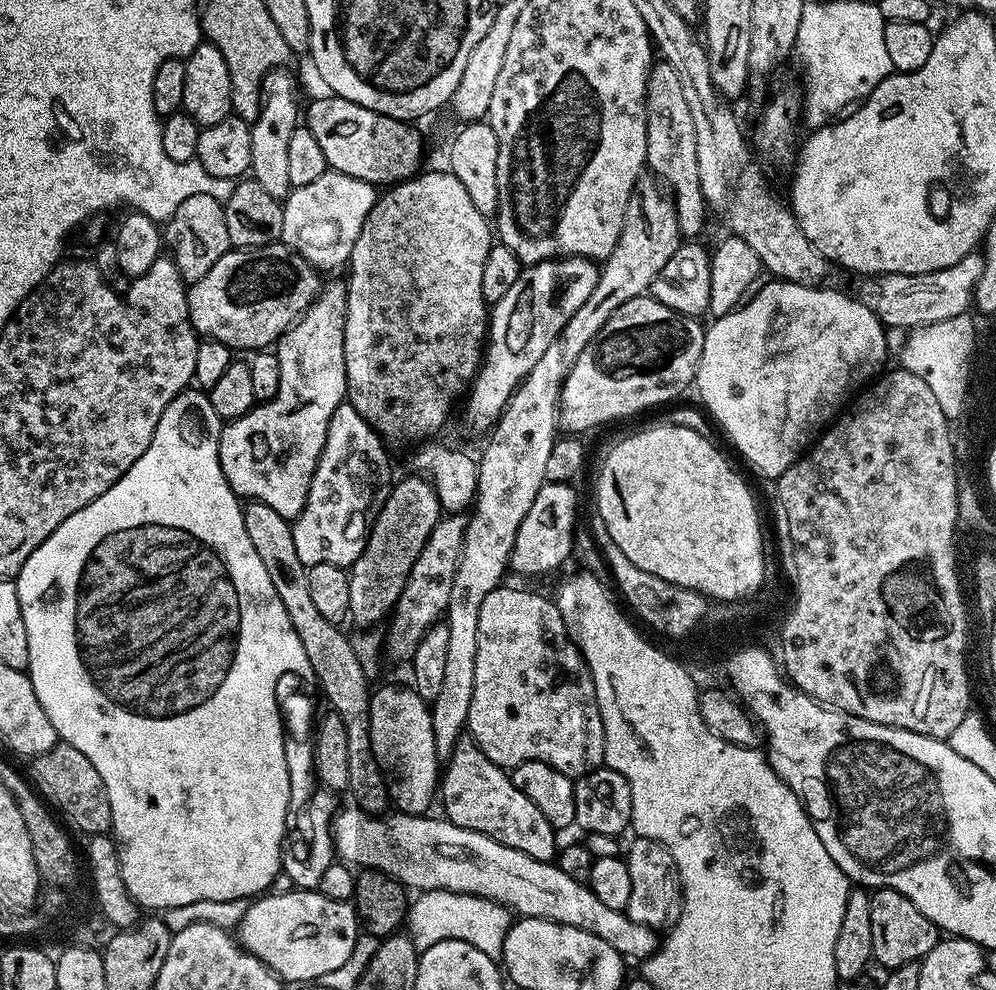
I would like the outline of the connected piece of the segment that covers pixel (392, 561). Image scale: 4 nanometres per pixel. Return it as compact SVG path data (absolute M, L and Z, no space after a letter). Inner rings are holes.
M420 474L411 475L393 483L389 497L380 507L380 513L368 532L365 548L347 569L350 578L348 614L351 623L357 624L357 629L371 629L376 626L372 624L378 623L380 619L383 621L395 609L410 570L418 554L422 554L426 538L430 538L430 530L434 530L434 526L442 519L442 509L432 481Z

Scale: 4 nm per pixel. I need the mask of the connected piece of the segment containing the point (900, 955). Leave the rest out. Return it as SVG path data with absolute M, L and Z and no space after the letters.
M877 888L871 893L870 927L874 933L874 950L872 951L875 963L880 963L884 970L891 970L898 966L906 966L923 960L942 938L942 933L910 898L898 894L898 890Z

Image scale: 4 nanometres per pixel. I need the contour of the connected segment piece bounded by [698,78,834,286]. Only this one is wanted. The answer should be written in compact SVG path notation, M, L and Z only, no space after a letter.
M698 80L698 135L700 138L700 177L702 194L711 211L726 208L729 231L740 236L760 260L760 267L776 280L806 285L823 285L832 276L834 265L806 238L791 207L772 193L772 188L750 157L750 150L740 128L731 101L721 95L709 80Z

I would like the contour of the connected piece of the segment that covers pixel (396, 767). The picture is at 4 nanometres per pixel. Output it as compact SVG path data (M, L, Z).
M388 684L385 688L376 688L370 702L370 742L378 758L381 770L388 782L388 795L396 812L406 812L410 816L427 813L428 808L438 796L438 781L442 775L441 761L436 759L434 750L434 726L429 705L416 692L415 688Z

